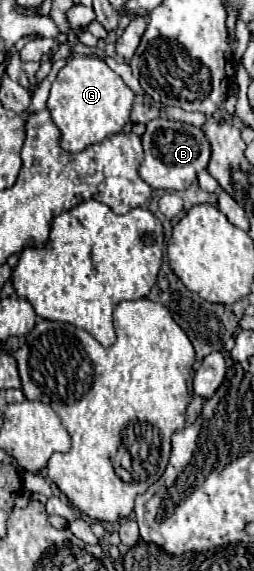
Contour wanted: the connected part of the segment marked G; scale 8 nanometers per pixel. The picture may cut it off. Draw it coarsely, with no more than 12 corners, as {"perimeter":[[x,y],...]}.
{"perimeter":[[72,56],[48,110],[80,152],[122,132],[134,92],[104,60]]}

